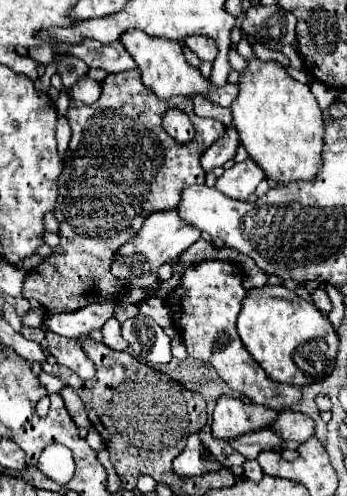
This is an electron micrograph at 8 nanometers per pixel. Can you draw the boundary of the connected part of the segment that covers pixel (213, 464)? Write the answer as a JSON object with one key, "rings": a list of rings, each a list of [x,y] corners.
{"rings":[[[192,433],[188,437],[186,447],[174,459],[172,465],[174,465],[174,473],[180,477],[196,477],[196,475],[204,475],[204,473],[212,473],[212,471],[222,469],[222,465],[218,461],[202,459],[202,443],[196,433]]]}

